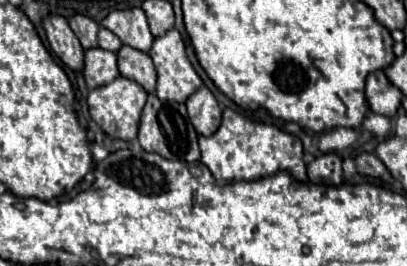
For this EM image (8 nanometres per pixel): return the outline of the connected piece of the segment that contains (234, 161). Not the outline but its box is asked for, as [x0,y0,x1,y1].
[198,108,306,184]

